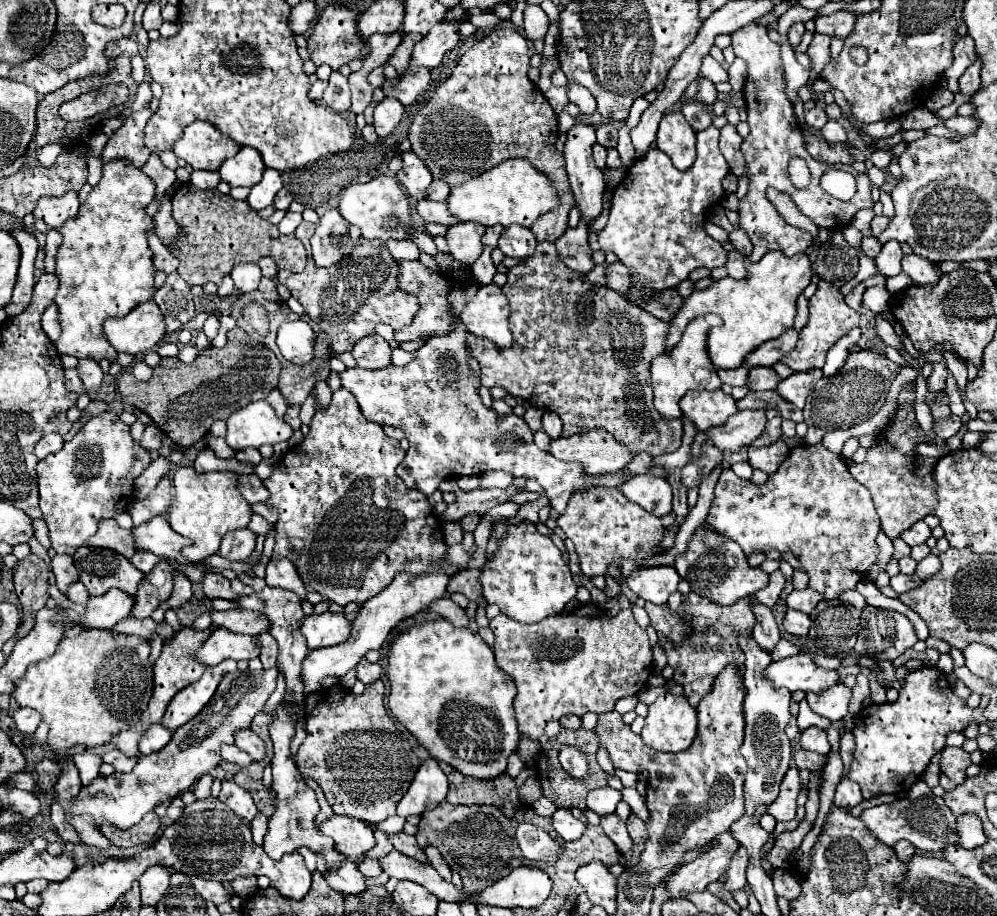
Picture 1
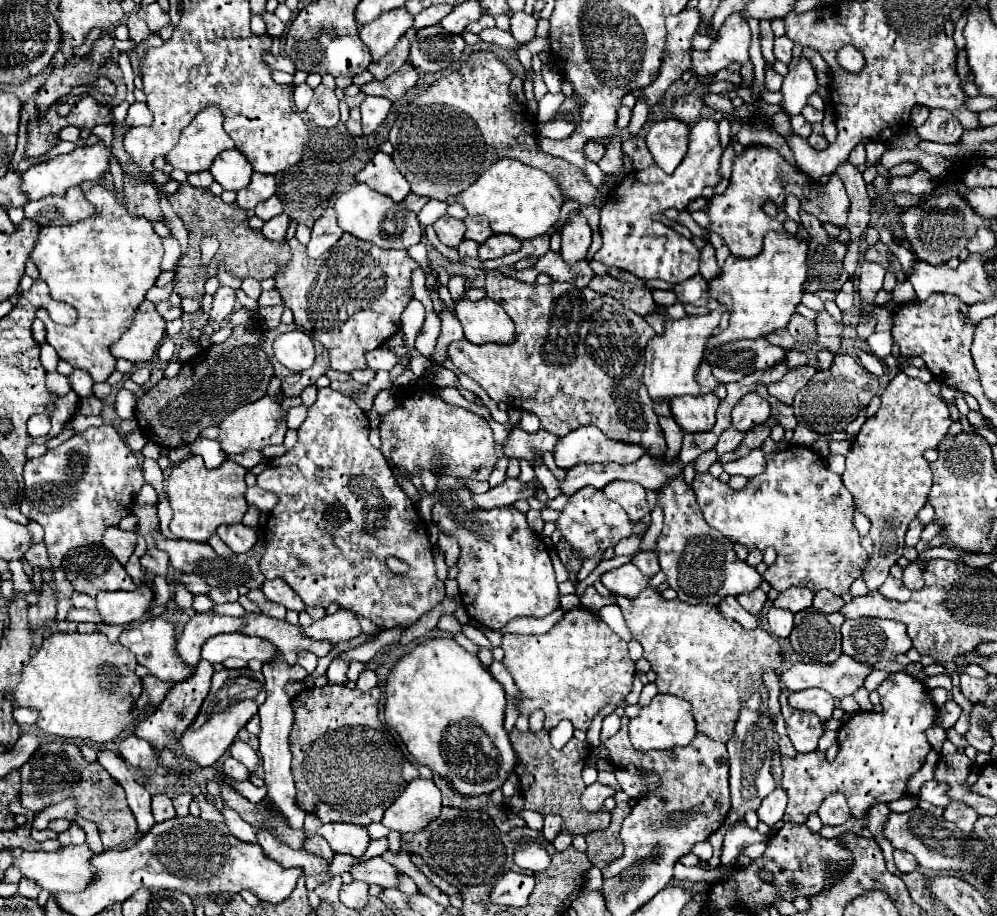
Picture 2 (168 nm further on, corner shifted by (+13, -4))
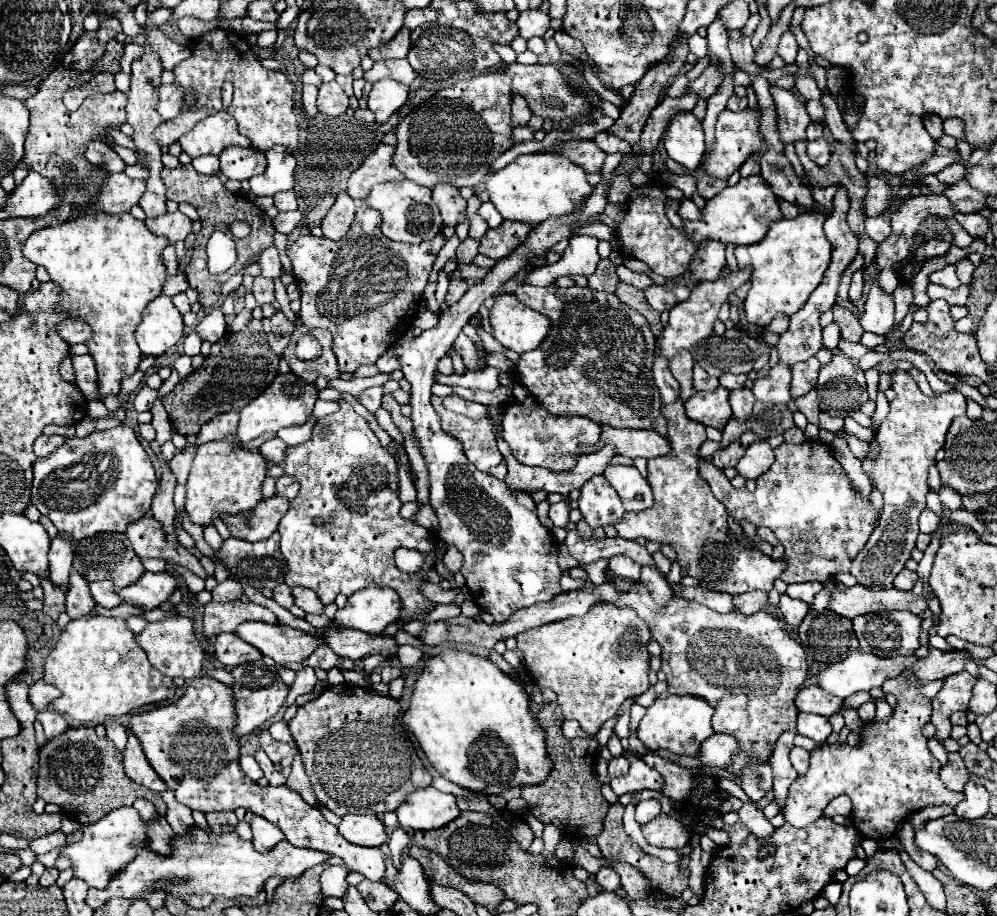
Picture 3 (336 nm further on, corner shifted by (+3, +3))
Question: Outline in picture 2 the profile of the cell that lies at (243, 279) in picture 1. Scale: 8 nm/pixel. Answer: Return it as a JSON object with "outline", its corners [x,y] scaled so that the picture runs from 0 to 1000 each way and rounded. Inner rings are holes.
{"outline":[[[221,313],[215,322],[215,331],[213,337],[209,342],[209,350],[215,353],[223,353],[225,348],[231,346],[231,342],[235,340],[235,331],[237,331],[237,320],[231,313]]]}

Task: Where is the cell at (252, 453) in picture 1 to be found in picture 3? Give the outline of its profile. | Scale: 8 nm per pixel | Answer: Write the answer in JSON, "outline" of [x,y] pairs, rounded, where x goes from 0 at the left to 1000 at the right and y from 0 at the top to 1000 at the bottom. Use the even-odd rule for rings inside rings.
{"outline":[[[273,478],[273,480],[265,483],[259,491],[261,491],[261,496],[263,496],[269,504],[279,507],[279,504],[285,500],[285,496],[287,496],[287,485],[285,485],[281,478]]]}

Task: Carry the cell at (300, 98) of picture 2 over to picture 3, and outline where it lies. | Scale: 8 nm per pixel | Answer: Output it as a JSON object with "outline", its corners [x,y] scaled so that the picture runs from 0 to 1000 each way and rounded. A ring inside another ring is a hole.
{"outline":[[[305,94],[303,116],[305,116],[305,120],[307,120],[309,127],[315,127],[319,122],[319,118],[317,118],[317,103],[319,103],[317,94]]]}

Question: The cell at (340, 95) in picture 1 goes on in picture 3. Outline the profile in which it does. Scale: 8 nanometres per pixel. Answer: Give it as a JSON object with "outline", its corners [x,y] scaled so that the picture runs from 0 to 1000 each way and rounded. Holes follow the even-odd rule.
{"outline":[[[329,90],[321,94],[319,120],[327,127],[343,127],[349,120],[349,105],[339,90]]]}

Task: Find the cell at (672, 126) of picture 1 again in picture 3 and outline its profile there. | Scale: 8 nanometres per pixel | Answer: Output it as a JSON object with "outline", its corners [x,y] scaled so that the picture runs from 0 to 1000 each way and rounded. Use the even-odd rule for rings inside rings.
{"outline":[[[680,122],[668,144],[666,162],[674,175],[690,186],[698,186],[706,170],[706,142],[694,122]]]}

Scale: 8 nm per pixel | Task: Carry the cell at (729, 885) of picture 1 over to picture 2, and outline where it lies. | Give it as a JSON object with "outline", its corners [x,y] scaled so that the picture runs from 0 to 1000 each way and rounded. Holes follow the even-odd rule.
{"outline":[[[746,896],[732,903],[726,912],[726,925],[724,925],[724,944],[734,947],[742,933],[742,929],[752,920],[768,918],[768,912],[760,909],[758,905],[752,905]]]}

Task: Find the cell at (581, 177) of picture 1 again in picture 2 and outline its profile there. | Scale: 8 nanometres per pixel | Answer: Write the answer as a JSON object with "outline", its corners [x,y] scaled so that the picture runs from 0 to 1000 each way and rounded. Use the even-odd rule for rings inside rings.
{"outline":[[[582,230],[572,233],[572,246],[564,250],[564,283],[570,289],[576,289],[584,283],[588,283],[590,270],[592,270],[594,252],[586,235]]]}

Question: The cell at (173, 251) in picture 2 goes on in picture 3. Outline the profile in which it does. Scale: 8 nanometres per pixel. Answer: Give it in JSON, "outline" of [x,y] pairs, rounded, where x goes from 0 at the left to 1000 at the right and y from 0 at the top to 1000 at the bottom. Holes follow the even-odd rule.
{"outline":[[[162,319],[144,338],[142,352],[136,358],[136,373],[144,389],[160,389],[183,369],[183,362],[183,345],[171,323]]]}

